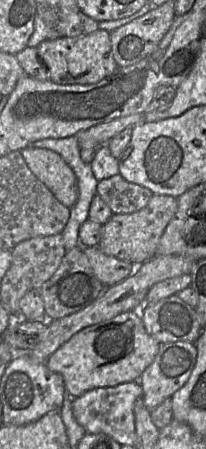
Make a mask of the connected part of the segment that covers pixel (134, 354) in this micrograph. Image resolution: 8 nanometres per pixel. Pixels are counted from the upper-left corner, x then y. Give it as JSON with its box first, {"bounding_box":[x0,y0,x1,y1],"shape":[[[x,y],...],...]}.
{"bounding_box":[46,310,161,399],"shape":[[[131,310],[87,327],[73,335],[46,361],[48,369],[63,376],[66,392],[73,399],[99,387],[139,382],[161,344],[145,329],[139,310]]]}

